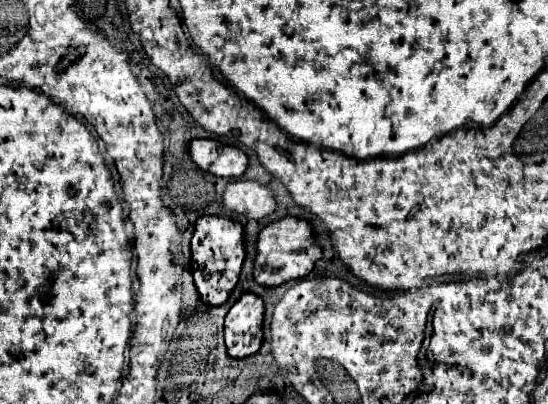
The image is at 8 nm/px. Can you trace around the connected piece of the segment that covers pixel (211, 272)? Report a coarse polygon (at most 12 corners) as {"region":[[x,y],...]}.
{"region":[[204,215],[192,261],[206,305],[222,305],[244,261],[242,225]]}

